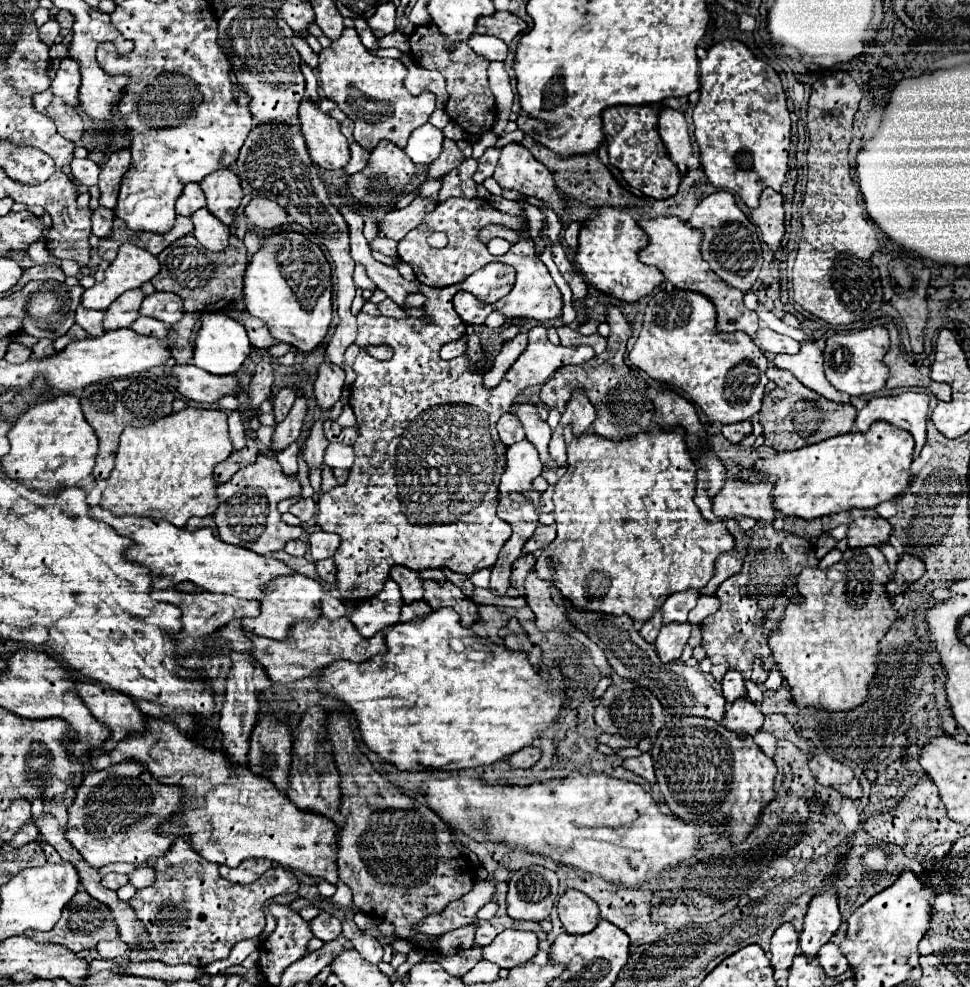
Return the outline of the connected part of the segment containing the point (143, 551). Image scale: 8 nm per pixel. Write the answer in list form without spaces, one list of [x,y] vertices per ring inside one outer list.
[[[101,506],[89,508],[89,516],[95,520],[105,522],[121,536],[127,536],[133,540],[133,546],[125,552],[127,560],[137,562],[145,568],[149,568],[151,586],[157,590],[173,588],[173,582],[193,582],[201,586],[207,592],[217,594],[231,594],[241,600],[259,600],[261,588],[279,576],[293,574],[287,564],[275,560],[273,556],[261,556],[251,550],[245,550],[241,546],[231,546],[213,536],[211,528],[199,528],[199,530],[181,530],[167,520],[155,520],[145,516],[115,516]]]

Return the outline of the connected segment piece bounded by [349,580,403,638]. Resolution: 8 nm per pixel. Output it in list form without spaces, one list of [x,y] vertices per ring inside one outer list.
[[[387,580],[387,590],[381,590],[371,600],[363,600],[357,606],[351,606],[349,620],[359,630],[363,638],[371,638],[377,632],[383,632],[385,628],[399,622],[403,598],[393,580]]]

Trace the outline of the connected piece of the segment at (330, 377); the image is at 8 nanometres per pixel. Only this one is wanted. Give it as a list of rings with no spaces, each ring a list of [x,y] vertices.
[[[323,364],[321,372],[315,380],[315,400],[317,400],[317,408],[321,410],[331,410],[335,406],[335,402],[341,396],[343,390],[343,382],[345,382],[345,372],[333,364]]]

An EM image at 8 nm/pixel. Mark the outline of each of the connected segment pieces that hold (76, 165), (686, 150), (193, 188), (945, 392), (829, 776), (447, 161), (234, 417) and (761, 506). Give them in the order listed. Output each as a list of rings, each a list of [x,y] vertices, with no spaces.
[[[73,158],[71,160],[71,170],[73,170],[73,176],[85,184],[85,186],[95,186],[97,184],[97,176],[99,176],[99,166],[93,164],[89,158]]]
[[[661,108],[661,112],[659,112],[659,136],[665,144],[671,160],[677,164],[679,172],[685,174],[687,172],[687,158],[693,152],[685,116],[679,110]]]
[[[187,184],[183,194],[177,200],[177,214],[179,216],[193,216],[197,210],[205,208],[205,194],[199,184]]]
[[[927,376],[927,388],[933,392],[933,395],[938,400],[945,400],[945,402],[951,400],[952,388],[949,388],[949,384],[937,384],[937,382],[933,382],[933,380]]]
[[[827,754],[811,756],[809,768],[811,768],[817,784],[821,784],[821,786],[847,784],[847,782],[853,780],[853,770],[849,766],[833,760],[833,758],[829,758]]]
[[[445,140],[441,156],[439,156],[433,164],[429,164],[427,174],[429,174],[431,178],[443,178],[443,176],[449,174],[451,170],[455,170],[463,160],[465,160],[465,156],[463,156],[461,150],[457,148],[457,144],[455,144],[453,140]]]
[[[233,412],[229,416],[229,436],[233,440],[233,448],[235,450],[241,450],[245,446],[245,426],[241,422],[239,412]]]
[[[727,480],[723,490],[713,500],[713,514],[721,520],[749,516],[763,524],[773,524],[775,510],[771,506],[773,486],[767,482],[745,484],[739,480]]]

